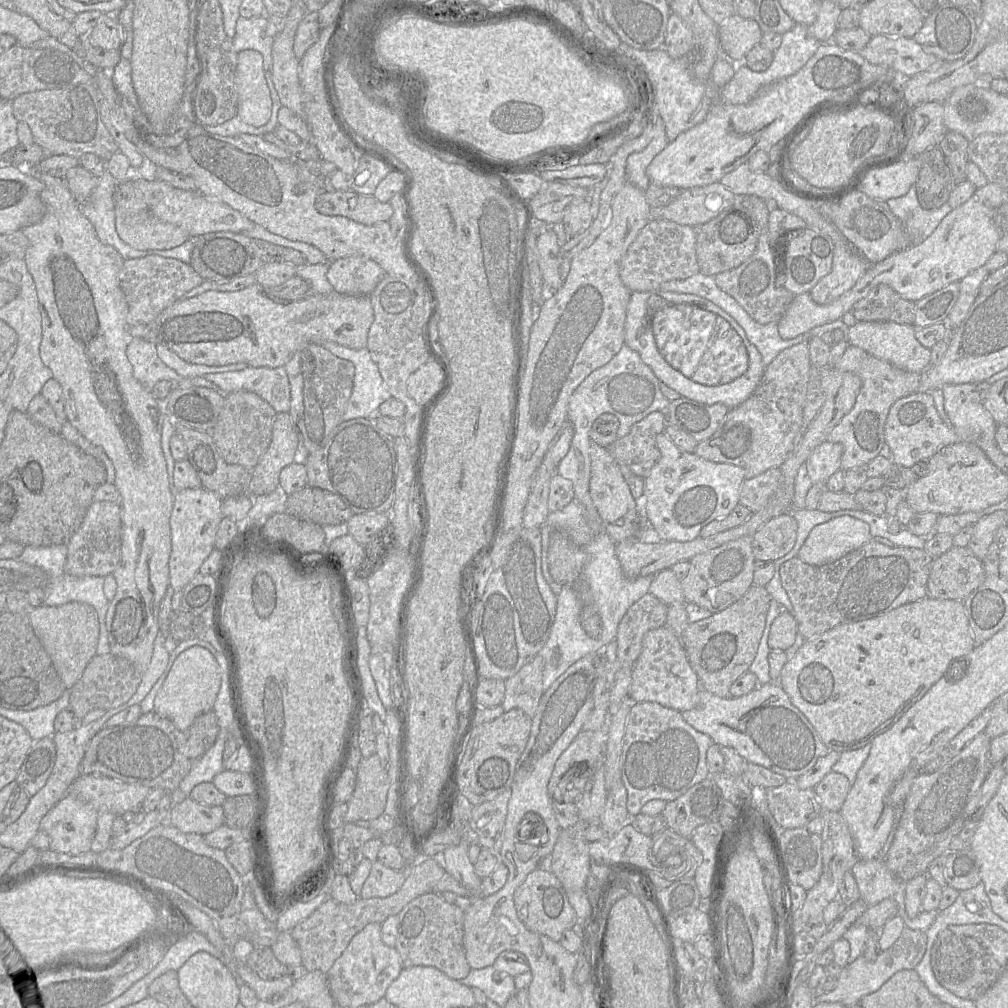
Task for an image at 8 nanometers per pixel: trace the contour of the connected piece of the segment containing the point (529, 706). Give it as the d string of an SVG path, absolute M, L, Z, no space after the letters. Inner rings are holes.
M536 655L516 674L505 680L505 694L501 706L504 712L520 709L533 718L543 695L543 658Z

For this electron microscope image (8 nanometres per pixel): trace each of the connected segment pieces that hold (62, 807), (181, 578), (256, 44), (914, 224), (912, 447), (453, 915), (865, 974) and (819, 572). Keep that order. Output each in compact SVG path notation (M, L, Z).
M66 794L40 822L50 841L49 850L78 856L91 850L97 827L97 810Z
M204 488L176 491L169 519L171 553L169 557L169 586L174 591L183 588L198 573L200 566L215 549L215 536L221 519L222 499Z
M240 16L236 24L236 33L232 38L232 45L238 53L244 49L258 51L263 56L264 71L272 71L273 36L266 35L268 16L245 18Z
M915 184L907 194L886 201L891 212L902 222L912 244L928 238L941 220L952 211L948 202L934 209L924 209L917 197Z
M915 392L898 399L889 410L884 435L893 454L893 463L904 467L928 461L942 448L959 441L953 427L946 425L939 416L931 392Z
M434 891L410 901L398 914L398 936L395 948L402 966L432 966L454 980L464 979L471 967L463 946L464 911L449 904Z
M904 927L896 942L889 949L881 951L876 960L869 961L864 955L860 955L855 961L843 967L834 990L828 993L816 993L815 989L812 989L813 1006L820 1002L839 1002L847 1007L860 1003L864 996L879 990L895 973L915 969L922 960L926 948L927 937L923 931Z
M872 539L824 565L811 565L795 556L781 565L780 580L792 603L799 633L811 639L840 624L874 618L927 597L933 560L924 548L890 547Z

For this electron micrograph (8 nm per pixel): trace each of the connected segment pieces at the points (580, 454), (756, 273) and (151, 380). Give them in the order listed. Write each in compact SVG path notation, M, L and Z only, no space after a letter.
M623 345L606 365L591 372L576 388L569 399L568 420L574 425L574 436L567 455L559 462L556 473L569 479L574 487L574 499L588 515L588 524L594 536L604 531L602 519L589 493L591 461L590 430L594 421L602 414L610 413L619 420L617 438L626 436L633 424L654 411L667 411L670 401L660 390L660 380L655 376L640 355L627 345Z
M755 195L738 196L738 202L756 221L759 227L759 237L755 252L740 266L714 276L717 286L731 297L759 324L778 323L794 300L795 295L784 286L776 286L776 262L774 246L769 243L770 214L767 203Z
M133 338L127 346L126 355L132 365L134 377L148 390L161 381L170 381L175 387L205 387L223 396L224 393L214 383L204 377L183 378L166 366L157 355L156 344L140 338Z

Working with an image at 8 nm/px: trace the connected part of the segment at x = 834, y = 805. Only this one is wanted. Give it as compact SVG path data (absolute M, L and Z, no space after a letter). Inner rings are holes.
M831 771L815 786L814 791L822 810L839 812L850 788L851 785L844 774Z

